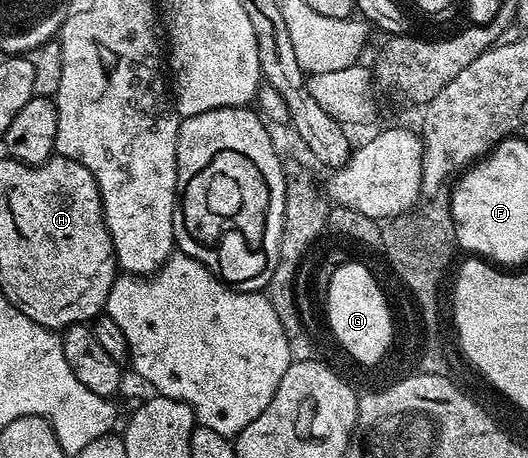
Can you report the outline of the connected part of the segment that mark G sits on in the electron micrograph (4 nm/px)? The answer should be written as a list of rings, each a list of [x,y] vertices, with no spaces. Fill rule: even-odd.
[[[357,261],[346,265],[338,264],[329,279],[329,290],[326,292],[324,316],[327,318],[327,329],[338,346],[342,345],[354,362],[363,359],[382,357],[382,343],[387,337],[387,315],[385,304],[379,303],[377,286],[381,283],[371,270]]]

